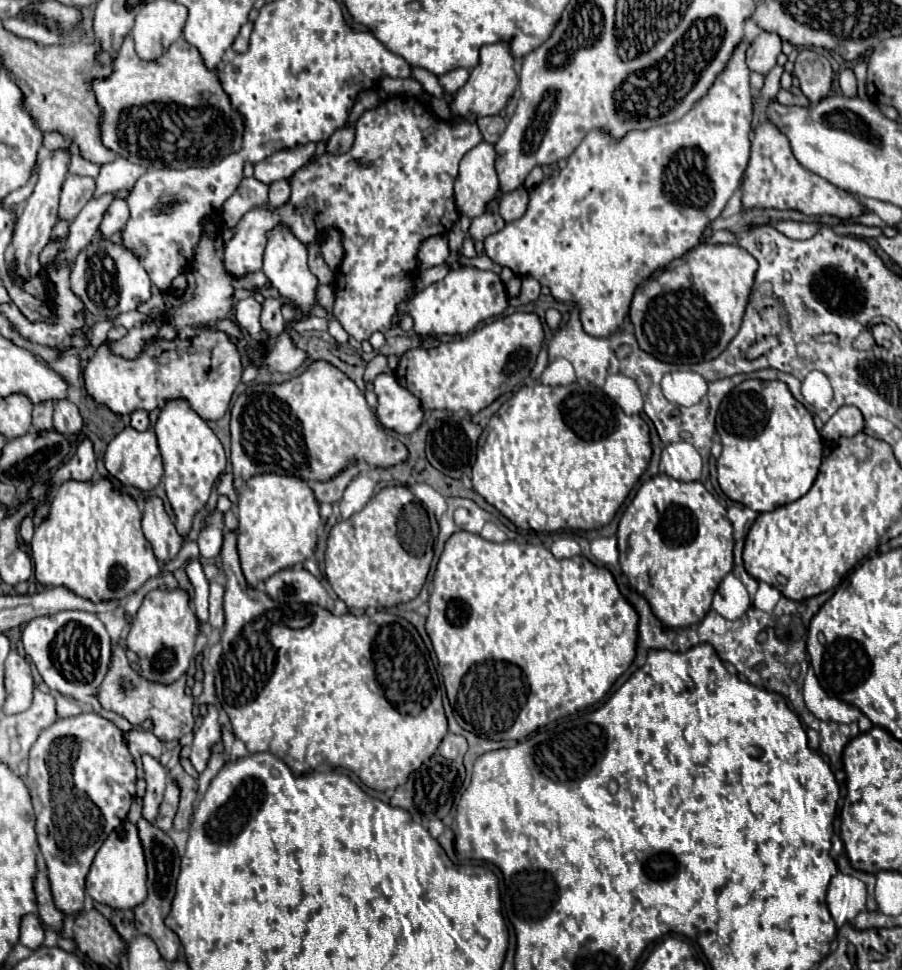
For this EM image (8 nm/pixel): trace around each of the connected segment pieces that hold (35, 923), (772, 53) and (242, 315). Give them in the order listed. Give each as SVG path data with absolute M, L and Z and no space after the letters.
M25 914L21 920L21 934L19 934L19 942L31 950L39 948L43 944L45 938L45 930L37 918L37 914Z
M761 32L747 46L747 66L753 72L767 74L781 52L781 38L771 32Z
M247 298L247 300L239 300L235 306L235 316L239 326L253 338L253 340L263 340L263 328L259 324L259 316L261 316L261 302L257 302L255 298Z

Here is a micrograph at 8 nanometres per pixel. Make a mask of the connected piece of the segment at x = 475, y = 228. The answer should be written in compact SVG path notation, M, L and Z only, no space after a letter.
M485 212L483 216L471 220L469 236L473 240L485 240L487 236L499 232L503 226L505 226L505 222L503 222L503 218L497 212Z

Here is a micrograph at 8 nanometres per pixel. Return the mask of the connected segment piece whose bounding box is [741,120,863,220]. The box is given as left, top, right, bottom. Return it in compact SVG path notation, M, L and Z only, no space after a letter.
M763 120L753 130L751 160L747 166L747 180L741 190L743 208L797 208L799 212L809 216L835 216L841 220L861 216L863 212L863 204L855 200L849 192L799 166L787 138L783 138L783 134L779 134L779 130L775 130L775 126L771 126L771 122L767 120Z

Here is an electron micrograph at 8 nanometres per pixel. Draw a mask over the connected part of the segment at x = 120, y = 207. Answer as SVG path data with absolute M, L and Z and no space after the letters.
M117 198L117 200L109 206L109 210L107 210L107 214L105 214L99 230L103 232L105 238L111 238L115 232L121 232L121 230L123 230L123 226L125 226L127 220L129 220L127 202L121 200L121 198Z

